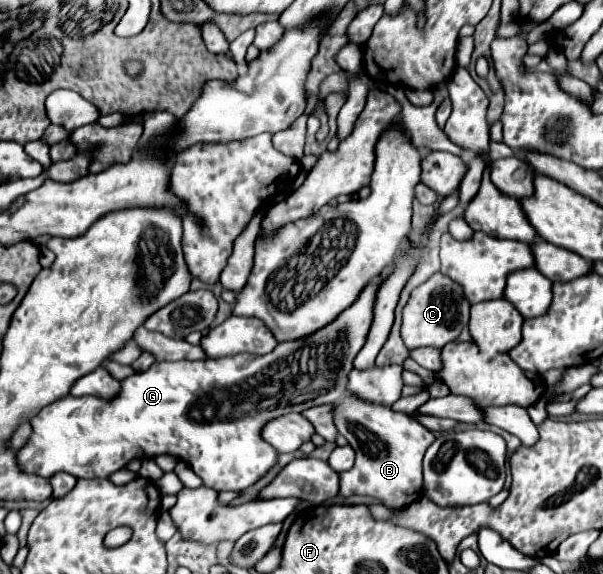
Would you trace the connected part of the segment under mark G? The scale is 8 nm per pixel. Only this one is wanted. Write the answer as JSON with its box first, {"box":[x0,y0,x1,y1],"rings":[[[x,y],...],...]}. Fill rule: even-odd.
{"box":[17,279,381,491],"rings":[[[375,279],[367,285],[359,301],[355,301],[351,309],[345,309],[327,329],[315,333],[315,337],[277,345],[263,357],[239,353],[235,357],[207,361],[157,361],[147,371],[123,379],[121,391],[113,399],[67,395],[47,405],[47,409],[41,409],[31,419],[33,433],[25,447],[17,451],[19,465],[41,477],[53,477],[65,471],[75,479],[109,479],[111,473],[123,469],[133,459],[153,459],[169,453],[191,465],[195,475],[203,479],[203,485],[215,491],[241,491],[255,485],[279,461],[277,449],[261,435],[263,427],[281,415],[303,413],[317,405],[335,403],[347,393],[347,373],[353,369],[353,359],[367,337],[379,281],[381,279]]]}

